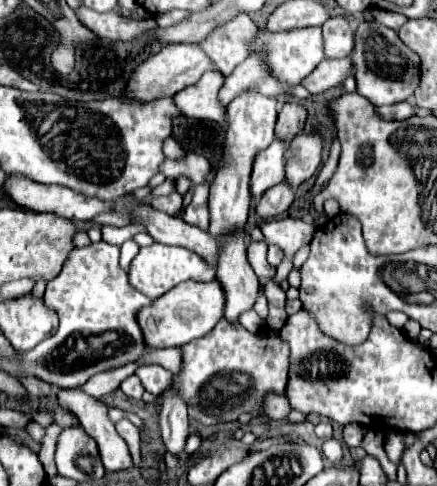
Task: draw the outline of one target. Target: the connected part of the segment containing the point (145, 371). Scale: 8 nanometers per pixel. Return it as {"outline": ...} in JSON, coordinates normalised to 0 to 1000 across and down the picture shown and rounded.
{"outline":[[[362,749],[320,753],[320,761],[311,761],[311,774],[325,782],[325,794],[352,815],[366,815],[394,790],[394,765]]]}

